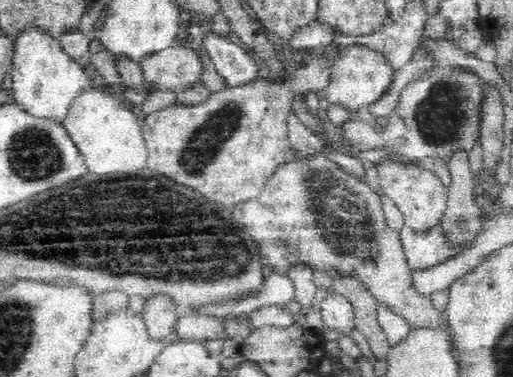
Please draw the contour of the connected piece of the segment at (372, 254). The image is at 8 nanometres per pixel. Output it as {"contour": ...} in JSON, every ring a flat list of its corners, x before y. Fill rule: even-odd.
{"contour":[[289,146,285,158,275,166,262,190,259,190,259,197,233,204,229,210,235,221,251,237,259,263,269,267,273,273,288,274,289,270,298,265,325,273,335,269,342,278,356,280,375,302,389,305,410,327,435,326,440,322,439,311,434,308,430,295,415,287,414,271,409,267,404,254,400,230,387,226,379,196,364,180,345,172,341,165,336,164,322,150,301,153]]}

